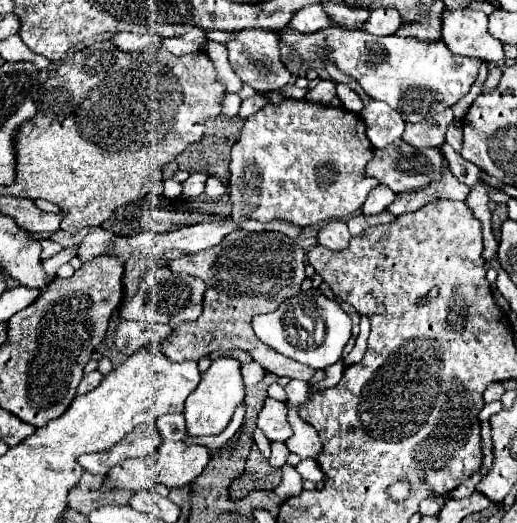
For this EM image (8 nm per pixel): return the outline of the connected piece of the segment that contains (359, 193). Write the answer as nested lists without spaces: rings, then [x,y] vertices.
[[[284,100],[280,106],[264,106],[250,118],[240,132],[240,140],[232,148],[228,194],[232,202],[232,218],[242,220],[286,220],[294,226],[310,226],[326,220],[340,220],[362,208],[370,190],[378,180],[366,178],[364,168],[372,160],[374,146],[366,136],[366,124],[346,108],[330,108],[304,100]]]

